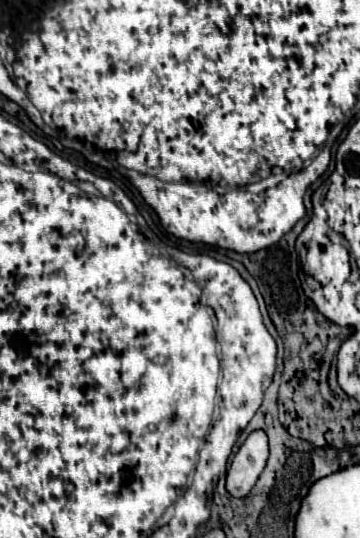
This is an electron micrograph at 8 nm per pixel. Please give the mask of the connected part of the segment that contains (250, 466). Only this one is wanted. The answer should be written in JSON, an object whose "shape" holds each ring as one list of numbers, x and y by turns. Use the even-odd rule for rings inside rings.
{"shape":[[253,431,235,453,227,471,227,491,233,497,245,497,265,469,269,443,265,431]]}

